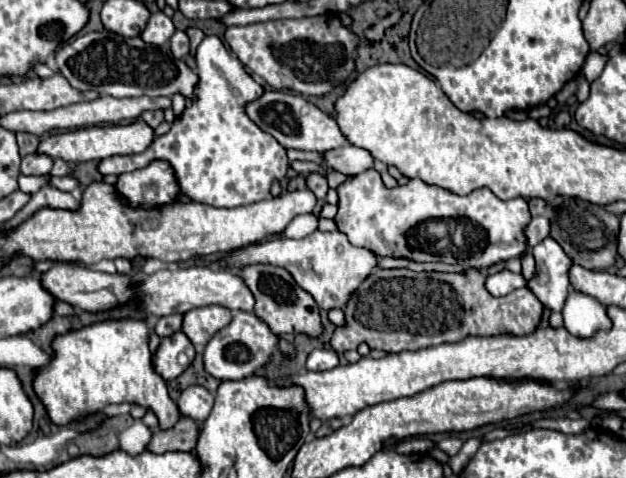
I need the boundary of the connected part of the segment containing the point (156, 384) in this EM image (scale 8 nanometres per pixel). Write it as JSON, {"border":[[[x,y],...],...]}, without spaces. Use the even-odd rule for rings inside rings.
{"border":[[[106,319],[88,327],[82,327],[78,331],[68,331],[64,335],[56,335],[52,339],[52,357],[46,367],[38,367],[32,379],[34,391],[42,405],[48,411],[48,417],[54,425],[70,425],[72,421],[82,421],[86,415],[98,413],[104,405],[118,405],[118,403],[136,403],[152,409],[156,417],[160,419],[160,427],[172,427],[180,411],[176,403],[170,399],[166,391],[166,381],[156,373],[152,363],[152,353],[148,349],[148,323],[144,319]]]}

